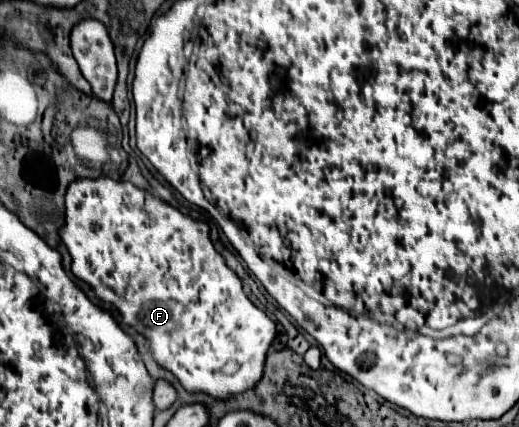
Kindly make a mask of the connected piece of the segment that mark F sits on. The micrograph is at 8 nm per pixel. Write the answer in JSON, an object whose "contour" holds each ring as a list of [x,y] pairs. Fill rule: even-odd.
{"contour":[[[107,175],[69,183],[65,193],[65,223],[59,229],[59,237],[71,255],[71,273],[85,281],[97,299],[115,305],[123,321],[149,341],[155,363],[171,371],[185,391],[207,393],[213,399],[229,401],[233,395],[253,389],[259,383],[277,329],[247,299],[241,279],[225,263],[223,255],[215,251],[209,233],[211,227],[205,221],[183,215],[153,193]],[[229,359],[239,361],[239,371],[233,375],[215,375]]]}

